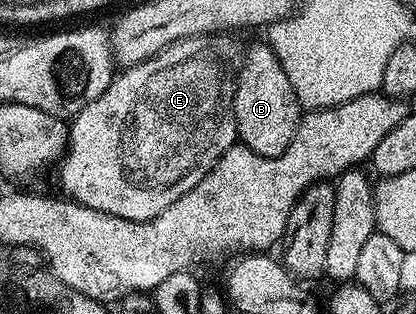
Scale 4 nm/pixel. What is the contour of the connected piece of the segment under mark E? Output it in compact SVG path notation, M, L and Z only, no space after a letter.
M214 34L201 36L183 36L175 44L168 45L155 56L148 57L144 62L131 64L125 70L119 71L111 80L108 90L96 98L96 102L88 102L84 110L80 110L68 124L68 139L66 151L63 152L60 163L57 165L58 176L62 179L61 191L77 204L88 206L92 210L100 210L104 214L112 214L116 218L128 218L129 220L151 220L160 215L176 198L188 194L196 182L200 182L214 168L225 152L234 147L238 140L238 127L234 121L234 86L236 77L240 71L240 65L244 59L244 48L241 48L230 34Z

